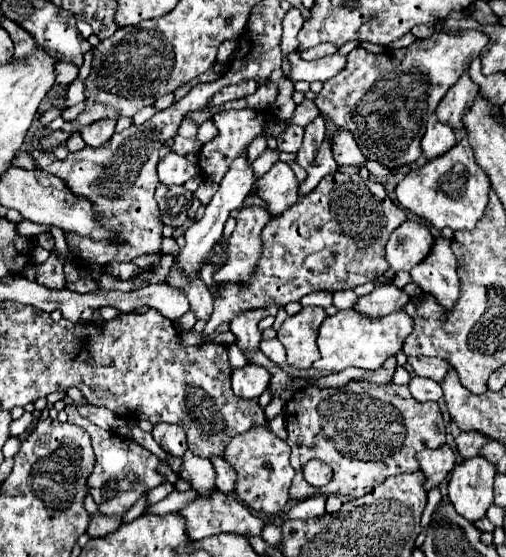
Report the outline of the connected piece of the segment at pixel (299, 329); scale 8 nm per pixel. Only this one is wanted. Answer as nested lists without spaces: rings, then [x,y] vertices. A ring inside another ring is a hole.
[[[307,306],[281,324],[277,338],[285,346],[287,362],[293,368],[311,368],[311,364],[317,360],[319,352],[315,340],[325,316],[327,314],[323,308]]]

